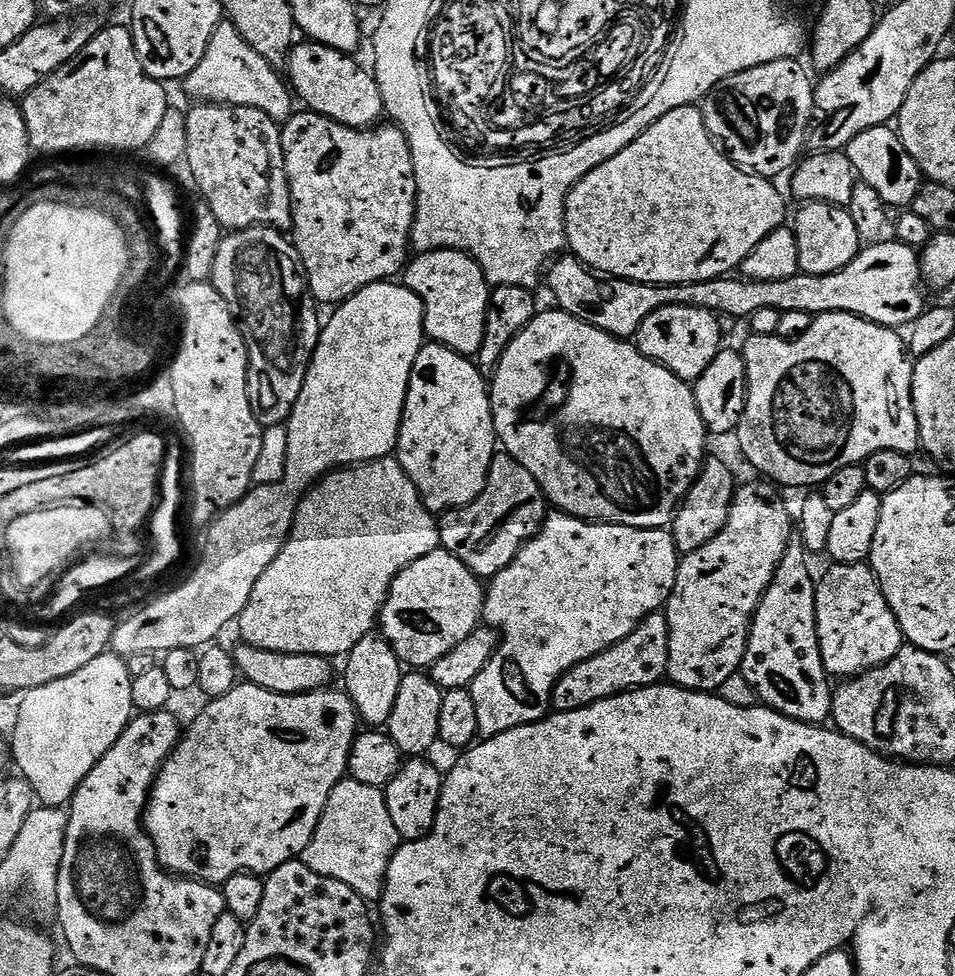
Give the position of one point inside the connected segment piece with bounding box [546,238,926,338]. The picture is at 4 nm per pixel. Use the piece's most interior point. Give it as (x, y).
(882, 284)

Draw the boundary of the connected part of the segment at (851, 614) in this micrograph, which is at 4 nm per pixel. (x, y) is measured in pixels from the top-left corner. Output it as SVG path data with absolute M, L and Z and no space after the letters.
M833 563L832 569L823 577L819 577L816 586L816 625L818 626L818 642L820 643L820 649L822 650L822 662L824 668L828 671L829 677L836 678L855 678L862 672L868 672L871 668L877 668L882 666L886 662L890 662L890 658L894 658L894 654L898 654L900 648L905 647L906 641L904 638L904 631L898 626L898 618L894 618L894 614L890 610L890 606L886 602L886 598L882 594L880 589L880 583L878 578L872 572L871 567L867 563L863 564L838 564Z

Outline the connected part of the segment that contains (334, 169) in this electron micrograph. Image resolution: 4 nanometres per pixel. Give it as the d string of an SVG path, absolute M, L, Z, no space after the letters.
M296 110L293 111L290 119L283 121L280 137L282 138L284 169L288 171L288 185L292 195L292 226L290 232L294 237L300 262L304 266L304 274L308 278L308 289L312 291L313 298L321 305L339 306L354 294L358 294L358 290L362 290L366 286L387 281L389 278L399 277L410 259L412 227L416 221L416 175L414 174L414 162L408 145L408 135L392 122L380 122L370 128L351 128L345 124L334 122L317 112Z

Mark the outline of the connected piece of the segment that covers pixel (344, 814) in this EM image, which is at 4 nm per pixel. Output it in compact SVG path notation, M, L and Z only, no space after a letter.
M345 778L331 791L326 810L302 859L314 874L346 882L346 886L350 886L350 890L357 892L364 901L376 902L384 892L386 870L401 843L383 789Z

